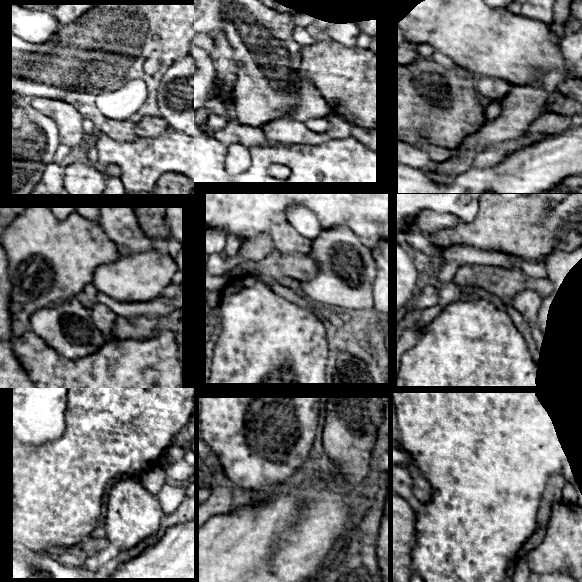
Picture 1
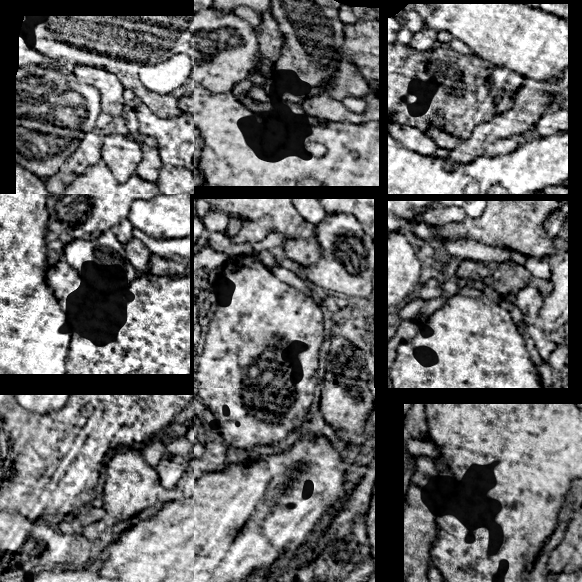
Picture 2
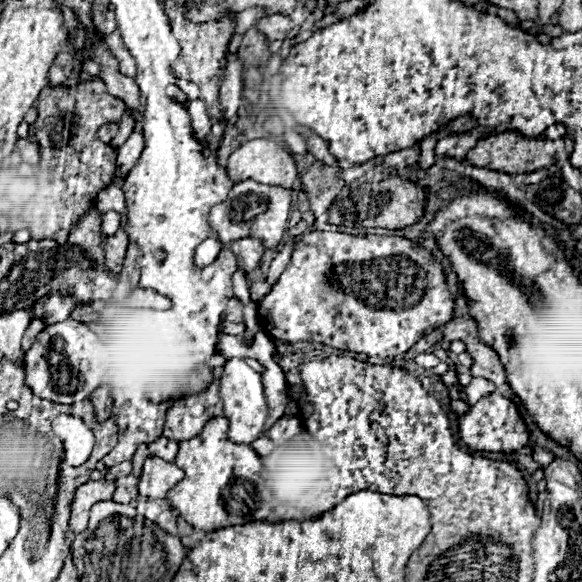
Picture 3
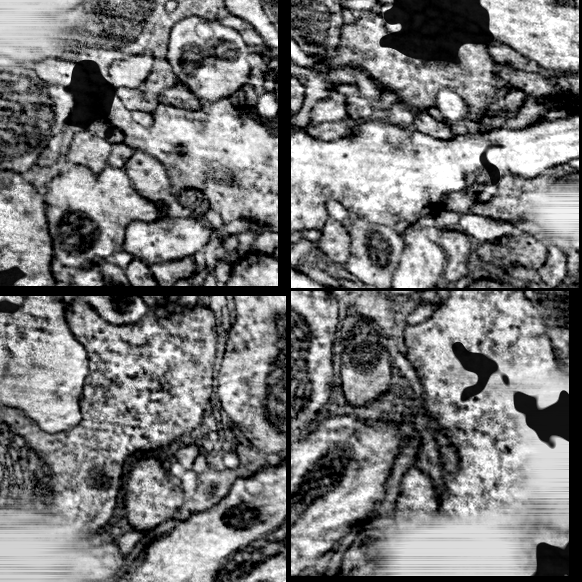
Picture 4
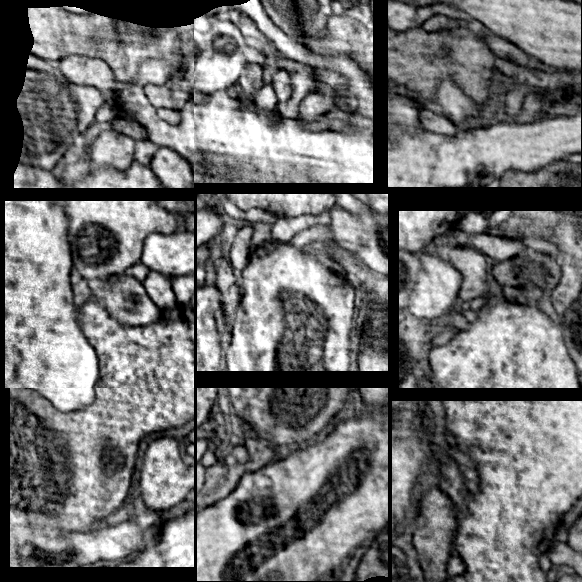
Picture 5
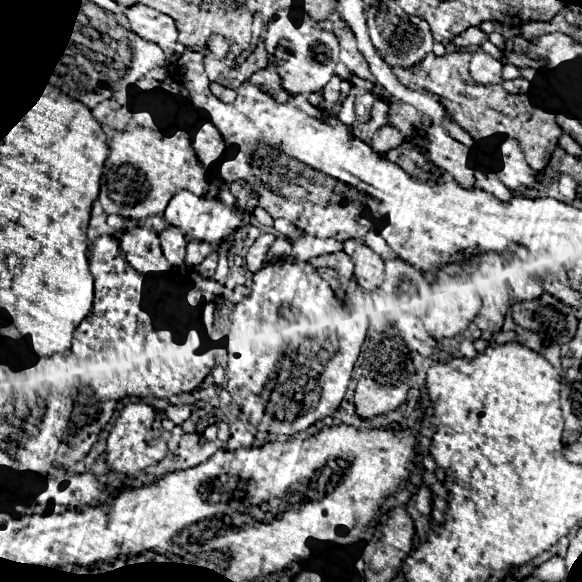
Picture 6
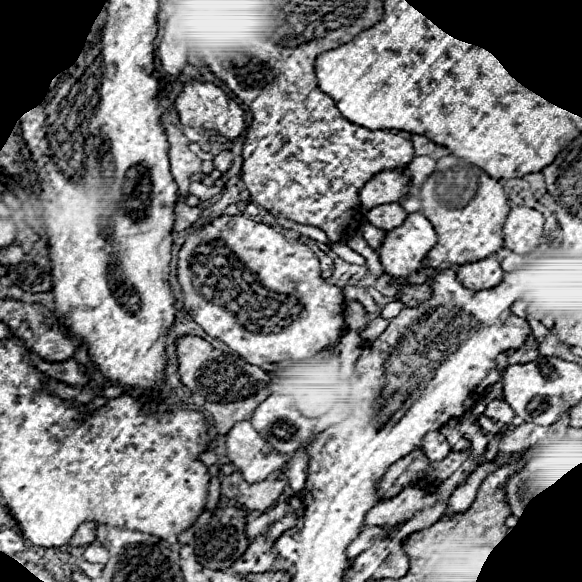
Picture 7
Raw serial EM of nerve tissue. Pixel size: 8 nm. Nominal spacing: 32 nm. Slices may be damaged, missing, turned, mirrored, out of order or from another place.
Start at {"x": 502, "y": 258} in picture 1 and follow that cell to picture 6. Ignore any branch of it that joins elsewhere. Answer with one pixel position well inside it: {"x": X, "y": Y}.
{"x": 525, "y": 288}

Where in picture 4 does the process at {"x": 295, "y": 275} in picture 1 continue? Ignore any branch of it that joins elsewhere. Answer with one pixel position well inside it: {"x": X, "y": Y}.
{"x": 335, "y": 243}

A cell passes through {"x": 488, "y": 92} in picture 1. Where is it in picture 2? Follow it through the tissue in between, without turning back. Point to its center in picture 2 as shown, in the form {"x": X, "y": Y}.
{"x": 505, "y": 79}

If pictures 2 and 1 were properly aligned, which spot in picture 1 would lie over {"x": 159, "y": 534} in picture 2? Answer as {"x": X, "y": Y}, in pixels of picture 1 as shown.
{"x": 165, "y": 559}

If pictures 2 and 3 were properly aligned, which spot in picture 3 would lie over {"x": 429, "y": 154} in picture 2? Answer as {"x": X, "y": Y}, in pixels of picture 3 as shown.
{"x": 143, "y": 139}

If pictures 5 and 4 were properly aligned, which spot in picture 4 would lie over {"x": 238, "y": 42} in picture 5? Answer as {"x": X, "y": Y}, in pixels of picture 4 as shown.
{"x": 240, "y": 48}

